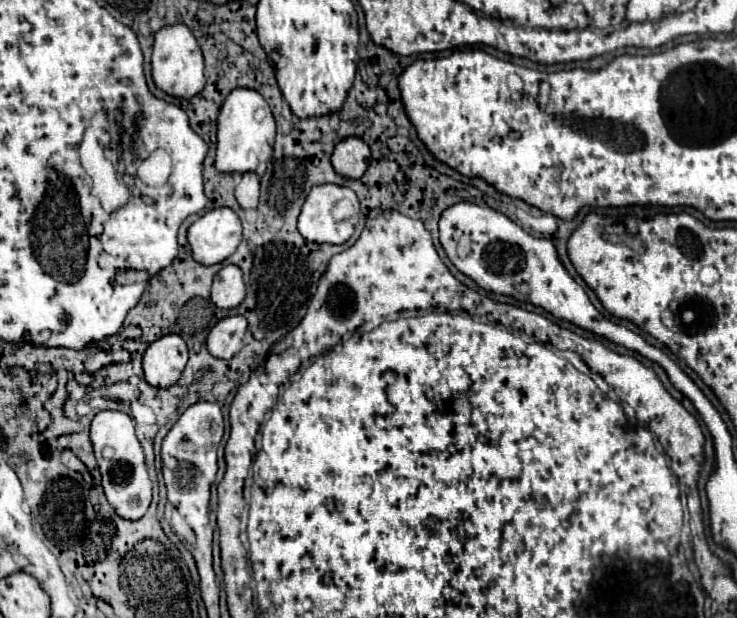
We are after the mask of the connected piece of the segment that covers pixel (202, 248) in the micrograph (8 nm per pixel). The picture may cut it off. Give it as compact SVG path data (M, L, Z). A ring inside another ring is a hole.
M230 207L212 209L190 225L188 241L198 263L222 263L238 249L242 241L240 217Z

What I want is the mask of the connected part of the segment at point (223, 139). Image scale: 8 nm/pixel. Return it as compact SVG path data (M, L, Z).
M238 87L234 89L218 117L218 143L216 143L216 169L224 173L258 173L262 175L266 171L266 165L272 157L272 145L276 135L276 121L272 117L272 111L266 103L266 99L254 91Z

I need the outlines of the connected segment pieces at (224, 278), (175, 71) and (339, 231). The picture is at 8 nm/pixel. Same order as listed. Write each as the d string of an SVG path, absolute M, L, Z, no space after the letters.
M224 265L214 277L210 299L222 309L232 309L238 307L244 301L244 297L246 285L242 279L242 269L236 265Z
M184 23L166 25L154 33L154 53L152 53L152 79L156 87L174 97L194 97L206 85L204 77L204 55L202 49Z
M334 183L316 185L310 189L302 205L302 211L298 217L298 231L308 241L340 245L352 237L354 227L358 223L358 215L360 215L360 203L358 203L356 193L350 187L342 187Z

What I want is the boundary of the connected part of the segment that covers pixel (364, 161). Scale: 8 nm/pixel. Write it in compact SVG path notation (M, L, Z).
M346 137L342 139L332 151L332 165L334 171L342 177L358 179L366 173L370 163L370 149L360 137Z

